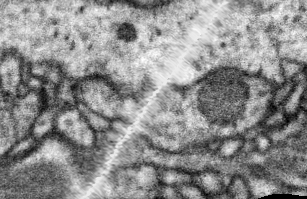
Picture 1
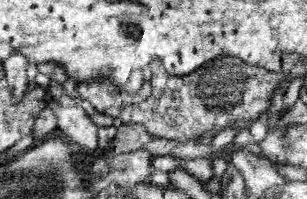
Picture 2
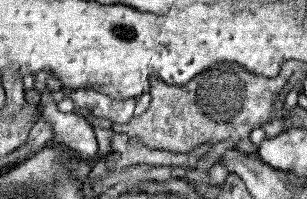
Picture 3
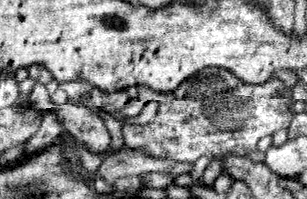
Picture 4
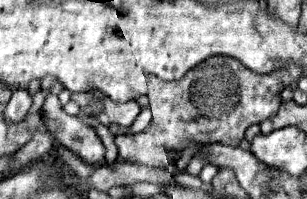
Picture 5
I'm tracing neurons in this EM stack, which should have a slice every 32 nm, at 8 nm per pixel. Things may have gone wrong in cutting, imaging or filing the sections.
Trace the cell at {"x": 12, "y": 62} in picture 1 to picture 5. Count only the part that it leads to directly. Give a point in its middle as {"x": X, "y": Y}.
{"x": 20, "y": 102}

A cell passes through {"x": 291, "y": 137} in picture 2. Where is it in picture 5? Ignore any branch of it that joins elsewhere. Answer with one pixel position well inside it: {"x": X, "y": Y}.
{"x": 287, "y": 150}

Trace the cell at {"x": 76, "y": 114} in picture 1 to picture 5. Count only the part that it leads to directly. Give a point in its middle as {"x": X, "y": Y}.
{"x": 81, "y": 138}

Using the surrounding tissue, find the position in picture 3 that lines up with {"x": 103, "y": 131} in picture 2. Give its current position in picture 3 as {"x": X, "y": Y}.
{"x": 102, "y": 135}

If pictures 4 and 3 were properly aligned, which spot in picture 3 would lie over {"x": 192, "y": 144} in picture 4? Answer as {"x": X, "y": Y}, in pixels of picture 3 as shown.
{"x": 184, "y": 136}

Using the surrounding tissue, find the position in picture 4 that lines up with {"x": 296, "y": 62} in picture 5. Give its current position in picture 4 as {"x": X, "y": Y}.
{"x": 289, "y": 72}

